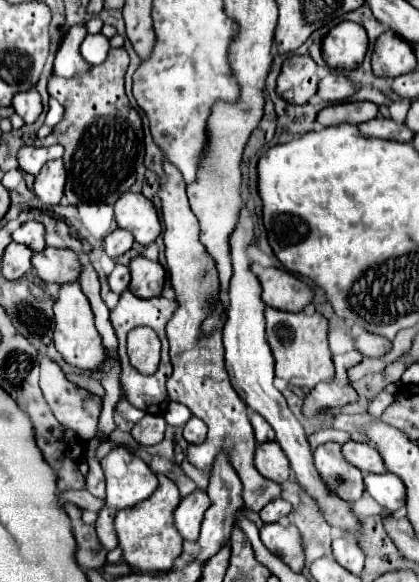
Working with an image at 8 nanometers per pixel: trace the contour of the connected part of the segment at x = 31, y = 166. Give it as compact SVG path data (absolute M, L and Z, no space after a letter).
M24 145L18 151L18 163L20 169L30 173L30 175L38 175L42 165L58 159L64 155L64 147L62 145L52 145L52 147L34 147L34 145Z

